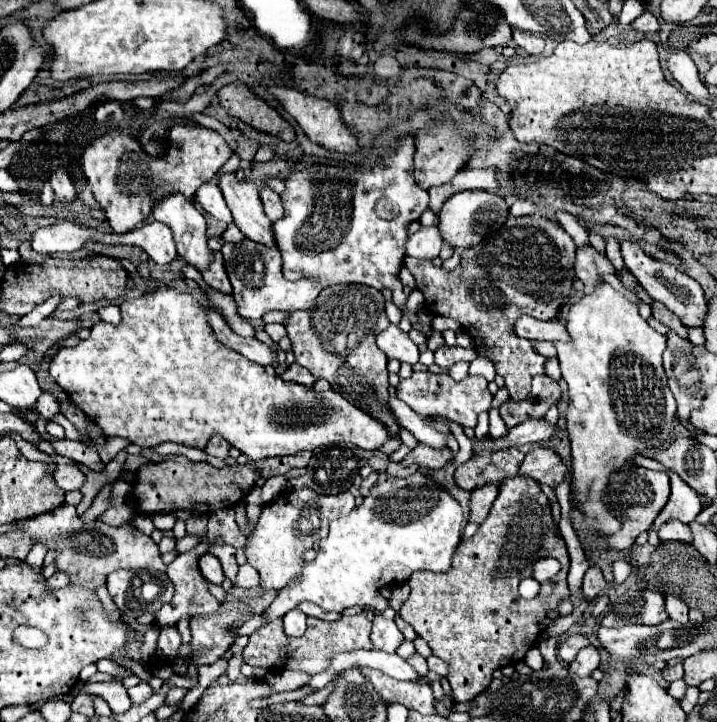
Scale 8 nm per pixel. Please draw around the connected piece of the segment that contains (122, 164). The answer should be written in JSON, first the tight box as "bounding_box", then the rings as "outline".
{"bounding_box":[85,123,233,235],"outline":[[[177,123],[169,129],[165,137],[165,149],[167,151],[163,153],[163,157],[151,157],[143,151],[141,143],[135,137],[119,131],[95,139],[85,149],[85,177],[91,185],[95,201],[105,211],[113,233],[123,235],[145,223],[153,211],[153,203],[165,199],[165,195],[195,195],[197,187],[211,181],[211,177],[233,155],[231,147],[219,133],[201,125],[183,123]]]}

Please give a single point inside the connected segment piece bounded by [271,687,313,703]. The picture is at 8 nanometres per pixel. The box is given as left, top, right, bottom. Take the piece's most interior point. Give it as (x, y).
(300, 693)

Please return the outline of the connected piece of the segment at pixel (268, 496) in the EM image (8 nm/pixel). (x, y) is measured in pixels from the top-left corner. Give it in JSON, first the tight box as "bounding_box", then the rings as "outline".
{"bounding_box":[261,475,287,505],"outline":[[[277,475],[277,477],[267,479],[267,483],[261,487],[263,505],[267,505],[273,497],[277,497],[281,491],[285,491],[285,487],[287,487],[287,479],[283,475]]]}

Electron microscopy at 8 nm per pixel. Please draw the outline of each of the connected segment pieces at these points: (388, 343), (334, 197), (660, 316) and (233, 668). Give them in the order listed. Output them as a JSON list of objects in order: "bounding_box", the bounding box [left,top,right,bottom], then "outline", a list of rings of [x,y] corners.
[{"bounding_box":[377,325,419,365],"outline":[[[389,325],[383,333],[377,335],[377,347],[389,359],[397,359],[401,363],[415,365],[419,361],[419,349],[417,349],[417,345],[397,325]]]},{"bounding_box":[273,137,429,330],"outline":[[[411,137],[399,141],[395,151],[389,151],[383,167],[373,167],[371,171],[361,167],[331,167],[331,165],[311,165],[303,173],[293,173],[285,179],[287,191],[281,195],[285,217],[273,223],[275,241],[283,255],[283,275],[289,281],[315,279],[323,289],[339,283],[361,283],[375,289],[391,289],[392,300],[407,316],[416,330],[421,330],[417,314],[405,309],[407,295],[397,277],[403,257],[405,239],[409,225],[419,219],[429,203],[427,191],[419,189],[413,179],[413,153],[415,145]]]},{"bounding_box":[651,303,689,339],"outline":[[[653,303],[651,305],[653,307],[653,317],[657,319],[657,321],[661,321],[663,325],[667,325],[671,331],[675,331],[679,337],[683,337],[683,339],[689,339],[689,335],[687,335],[687,327],[677,319],[677,315],[673,315],[663,303]]]},{"bounding_box":[225,655,251,683],"outline":[[[233,655],[229,659],[229,667],[227,667],[225,675],[229,677],[231,683],[247,683],[247,681],[251,681],[251,679],[247,679],[247,677],[241,675],[241,663],[243,663],[243,657],[241,655]]]}]

